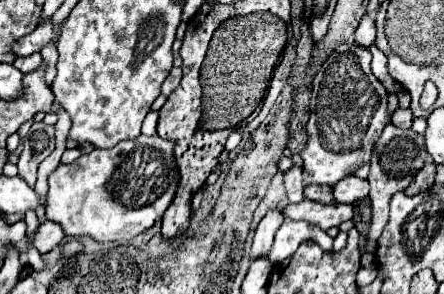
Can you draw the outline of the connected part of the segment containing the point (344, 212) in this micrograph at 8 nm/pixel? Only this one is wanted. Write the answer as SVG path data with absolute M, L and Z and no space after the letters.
M304 199L302 203L296 205L286 205L282 209L286 219L294 219L294 221L306 221L310 225L318 225L320 229L330 229L334 225L340 225L348 219L352 219L354 215L354 207L352 205L322 205L310 199Z

